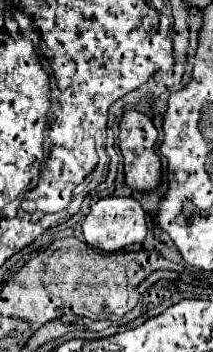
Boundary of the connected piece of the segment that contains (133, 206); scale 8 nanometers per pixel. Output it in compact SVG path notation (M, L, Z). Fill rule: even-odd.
M105 197L91 205L89 213L83 219L83 235L85 241L105 253L113 253L129 243L141 243L145 239L147 225L145 225L145 211L141 209L139 201L131 197Z

